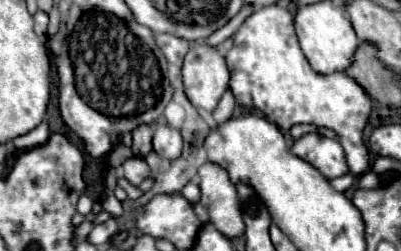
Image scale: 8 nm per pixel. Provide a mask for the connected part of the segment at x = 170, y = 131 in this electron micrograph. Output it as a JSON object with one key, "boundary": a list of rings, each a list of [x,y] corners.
{"boundary":[[[157,123],[155,135],[153,135],[153,151],[161,159],[169,159],[169,161],[181,157],[181,151],[183,151],[181,133],[177,129],[165,125],[165,123]]]}

